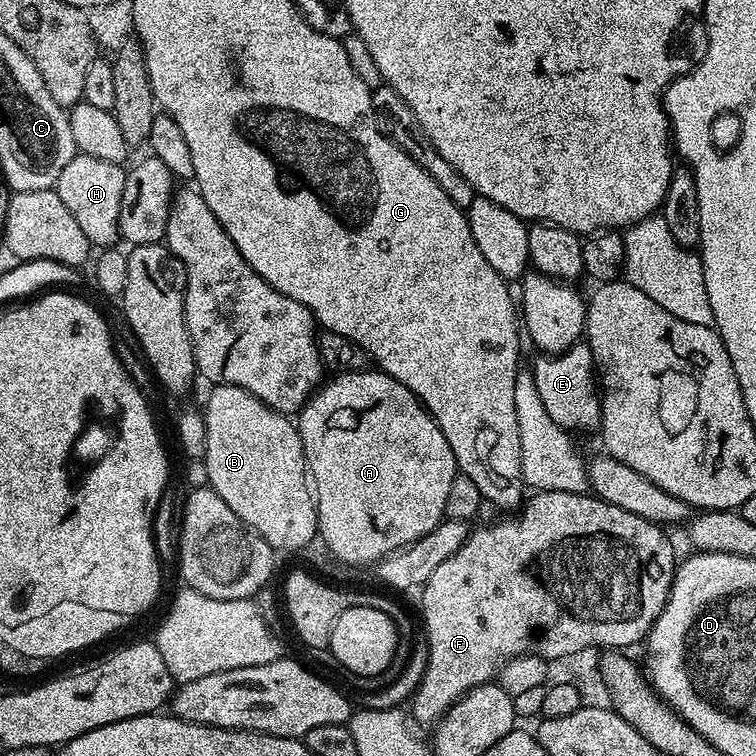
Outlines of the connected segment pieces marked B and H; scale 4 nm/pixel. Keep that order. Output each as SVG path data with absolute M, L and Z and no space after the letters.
M218 384L211 391L202 407L206 436L202 464L208 471L207 483L274 550L283 553L306 547L317 539L318 529L299 427L244 388Z
M78 154L70 158L70 162L66 162L66 167L62 169L62 174L58 174L54 191L58 198L62 198L66 210L74 214L89 245L103 250L113 247L121 239L122 186L126 186L126 172L121 165Z

